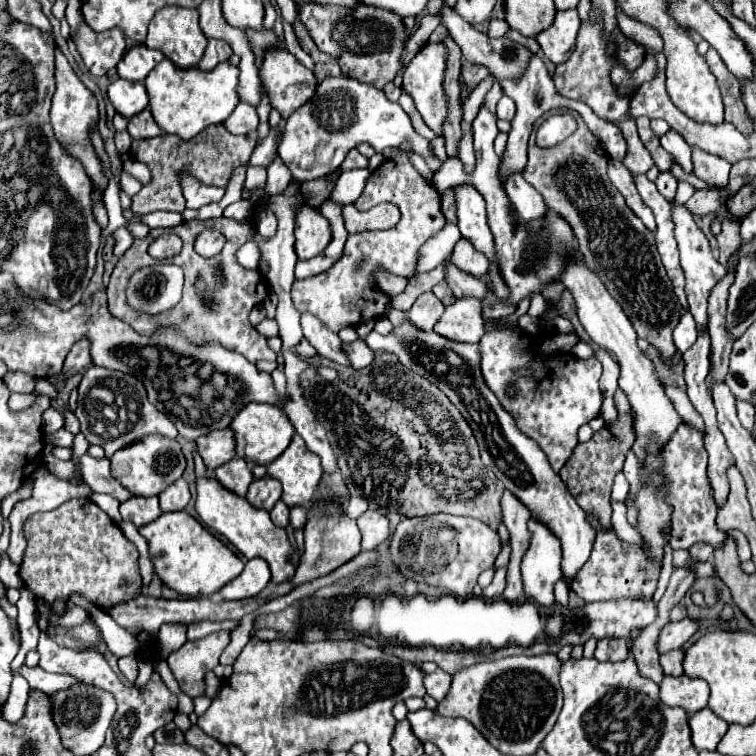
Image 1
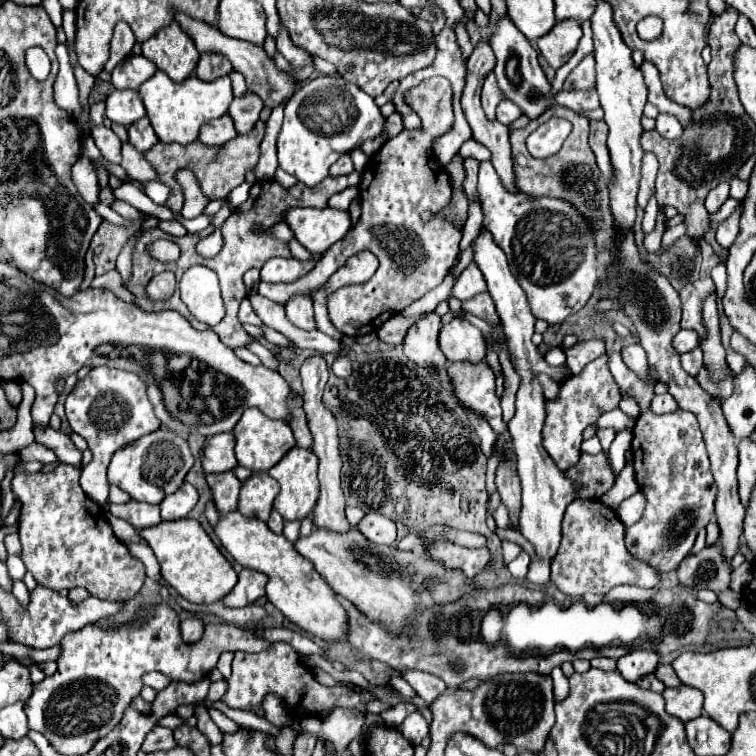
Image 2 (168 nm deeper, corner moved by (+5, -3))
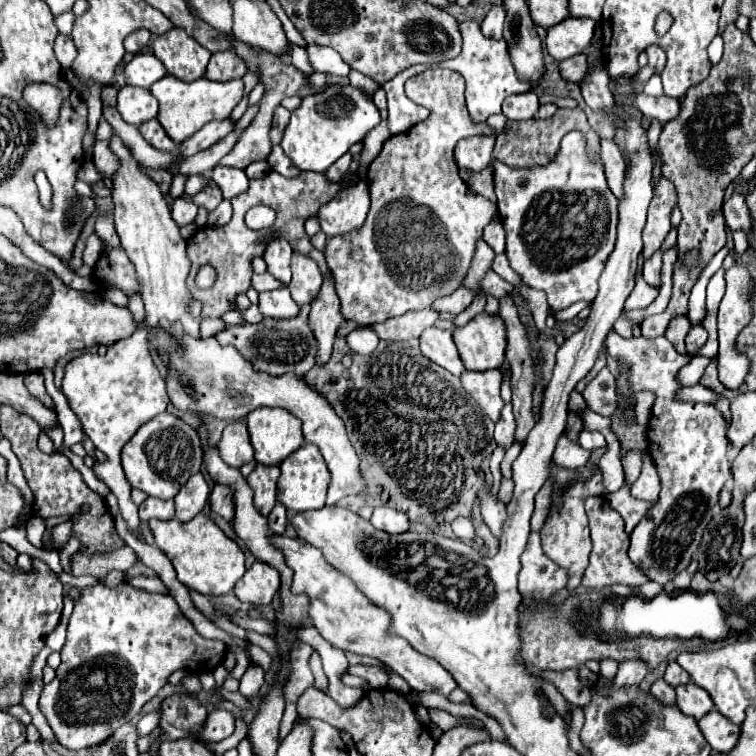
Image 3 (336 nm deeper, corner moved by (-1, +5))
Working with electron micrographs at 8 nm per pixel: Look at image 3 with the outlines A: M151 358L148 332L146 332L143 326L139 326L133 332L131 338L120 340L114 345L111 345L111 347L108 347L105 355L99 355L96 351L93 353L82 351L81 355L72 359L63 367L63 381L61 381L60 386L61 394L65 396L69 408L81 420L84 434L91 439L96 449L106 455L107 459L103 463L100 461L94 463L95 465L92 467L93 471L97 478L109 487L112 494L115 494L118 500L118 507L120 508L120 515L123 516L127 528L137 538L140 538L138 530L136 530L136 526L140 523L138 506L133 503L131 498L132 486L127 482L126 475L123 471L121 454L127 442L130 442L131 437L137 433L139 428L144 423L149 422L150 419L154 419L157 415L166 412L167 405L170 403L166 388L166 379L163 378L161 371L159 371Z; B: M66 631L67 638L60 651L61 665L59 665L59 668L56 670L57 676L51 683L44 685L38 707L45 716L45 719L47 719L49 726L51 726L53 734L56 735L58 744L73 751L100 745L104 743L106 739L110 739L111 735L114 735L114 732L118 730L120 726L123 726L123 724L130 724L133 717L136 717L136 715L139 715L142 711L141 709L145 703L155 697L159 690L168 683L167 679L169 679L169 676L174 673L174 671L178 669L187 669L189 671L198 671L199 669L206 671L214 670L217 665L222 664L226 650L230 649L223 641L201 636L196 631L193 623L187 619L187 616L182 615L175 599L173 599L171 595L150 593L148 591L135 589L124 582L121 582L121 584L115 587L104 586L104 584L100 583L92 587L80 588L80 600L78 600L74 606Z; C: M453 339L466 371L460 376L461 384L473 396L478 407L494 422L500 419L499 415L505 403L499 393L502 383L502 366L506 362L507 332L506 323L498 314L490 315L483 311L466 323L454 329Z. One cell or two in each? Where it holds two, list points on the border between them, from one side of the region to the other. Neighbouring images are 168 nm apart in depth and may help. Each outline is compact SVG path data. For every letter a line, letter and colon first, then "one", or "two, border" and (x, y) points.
A: one
B: one
C: two, border (466, 370), (486, 370), (490, 368), (501, 370)

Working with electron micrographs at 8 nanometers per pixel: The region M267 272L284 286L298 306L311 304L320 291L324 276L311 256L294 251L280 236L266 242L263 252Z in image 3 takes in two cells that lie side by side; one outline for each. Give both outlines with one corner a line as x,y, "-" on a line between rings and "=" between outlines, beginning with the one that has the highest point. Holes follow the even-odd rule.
280,236
266,242
262,256
267,266
267,272
284,286
288,286
292,279
290,269
292,251
294,249
287,242
287,239
=
292,251
290,269
292,279
288,284
291,298
298,306
311,304
320,291
324,276
319,264
311,256

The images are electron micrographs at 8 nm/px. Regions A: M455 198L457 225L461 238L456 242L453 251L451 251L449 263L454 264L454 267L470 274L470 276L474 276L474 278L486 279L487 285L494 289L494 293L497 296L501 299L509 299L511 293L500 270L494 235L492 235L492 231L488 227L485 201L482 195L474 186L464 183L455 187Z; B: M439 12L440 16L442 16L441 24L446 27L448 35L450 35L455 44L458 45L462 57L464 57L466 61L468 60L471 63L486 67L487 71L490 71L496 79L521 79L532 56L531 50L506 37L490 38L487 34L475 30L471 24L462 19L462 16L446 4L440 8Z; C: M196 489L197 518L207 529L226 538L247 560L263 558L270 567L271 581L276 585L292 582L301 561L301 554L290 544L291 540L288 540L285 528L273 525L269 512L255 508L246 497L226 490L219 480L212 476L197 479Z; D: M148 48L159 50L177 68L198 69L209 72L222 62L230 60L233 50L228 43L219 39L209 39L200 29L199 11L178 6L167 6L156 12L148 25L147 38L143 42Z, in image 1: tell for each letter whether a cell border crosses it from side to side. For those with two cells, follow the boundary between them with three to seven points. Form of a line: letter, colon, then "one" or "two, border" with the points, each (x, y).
A: two, border (461, 238), (466, 239), (487, 260), (486, 278)
B: one
C: one
D: two, border (209, 39), (206, 42), (197, 66)

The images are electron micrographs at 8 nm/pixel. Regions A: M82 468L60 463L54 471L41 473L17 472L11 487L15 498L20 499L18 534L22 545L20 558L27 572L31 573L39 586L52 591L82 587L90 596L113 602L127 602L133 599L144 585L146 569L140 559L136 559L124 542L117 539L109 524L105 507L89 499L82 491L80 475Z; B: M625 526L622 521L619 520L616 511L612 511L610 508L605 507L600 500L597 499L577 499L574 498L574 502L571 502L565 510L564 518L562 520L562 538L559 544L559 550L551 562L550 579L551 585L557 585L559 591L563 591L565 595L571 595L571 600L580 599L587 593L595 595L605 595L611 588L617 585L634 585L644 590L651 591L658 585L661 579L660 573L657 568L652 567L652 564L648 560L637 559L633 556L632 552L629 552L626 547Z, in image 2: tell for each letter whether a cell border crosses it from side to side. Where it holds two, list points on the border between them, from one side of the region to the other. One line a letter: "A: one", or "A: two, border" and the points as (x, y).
A: one
B: one

